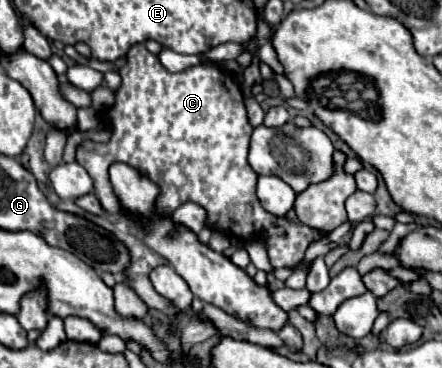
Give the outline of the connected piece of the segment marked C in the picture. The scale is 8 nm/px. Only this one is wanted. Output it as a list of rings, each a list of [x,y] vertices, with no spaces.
[[[135,44],[127,54],[125,66],[119,68],[119,76],[121,76],[121,86],[115,92],[115,104],[105,112],[107,122],[111,126],[111,138],[107,142],[83,140],[77,146],[77,156],[75,156],[75,160],[91,174],[95,196],[99,198],[101,208],[107,214],[121,216],[139,234],[143,234],[145,230],[145,218],[139,214],[129,214],[121,206],[109,182],[109,166],[115,162],[123,162],[159,186],[159,196],[155,200],[155,214],[157,214],[155,218],[169,216],[183,202],[195,202],[207,210],[207,222],[205,222],[207,228],[225,232],[225,236],[239,236],[241,240],[261,236],[273,268],[297,266],[305,258],[307,248],[325,236],[321,230],[311,230],[311,226],[303,226],[303,222],[291,222],[285,216],[275,218],[273,214],[267,214],[259,204],[255,194],[257,174],[255,170],[251,170],[247,162],[249,138],[253,126],[249,124],[243,104],[243,92],[235,74],[221,70],[219,64],[215,62],[201,62],[179,74],[171,74],[163,68],[159,58],[151,54],[143,44]]]

